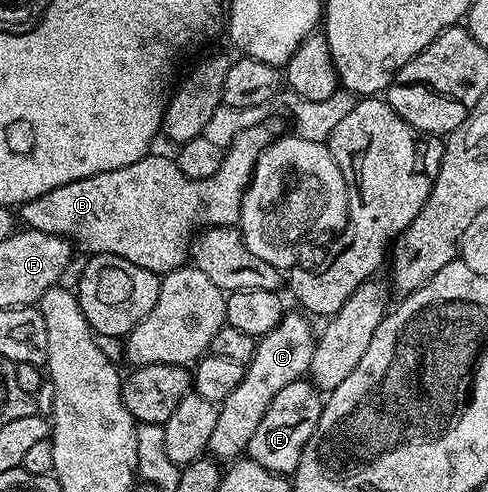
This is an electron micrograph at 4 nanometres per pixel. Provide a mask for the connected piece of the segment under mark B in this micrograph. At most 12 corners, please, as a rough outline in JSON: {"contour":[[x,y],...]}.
{"contour":[[264,123],[211,179],[172,156],[63,183],[20,206],[35,231],[158,275],[199,227],[240,222]]}

